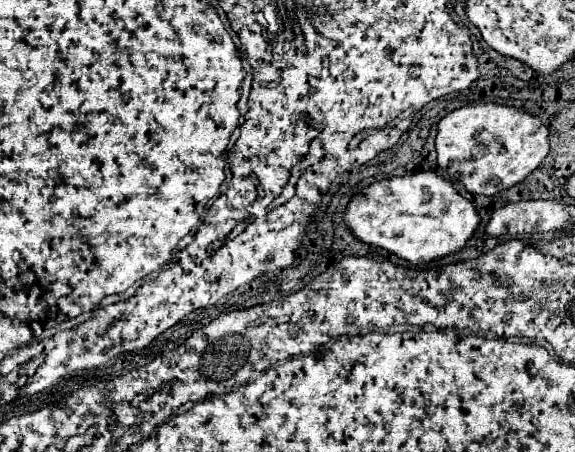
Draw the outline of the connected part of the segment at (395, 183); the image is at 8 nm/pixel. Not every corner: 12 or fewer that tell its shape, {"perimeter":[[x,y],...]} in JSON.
{"perimeter":[[435,172],[387,178],[345,212],[413,266],[463,250],[481,218]]}

